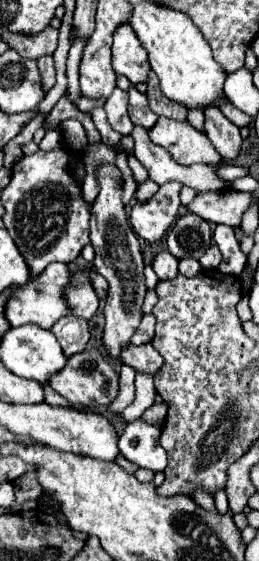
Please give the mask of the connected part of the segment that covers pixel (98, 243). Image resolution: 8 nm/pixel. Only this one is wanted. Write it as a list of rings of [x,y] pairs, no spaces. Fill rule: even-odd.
[[[106,164],[100,168],[100,172],[98,172],[100,194],[92,204],[92,218],[90,218],[90,240],[92,240],[94,252],[96,252],[94,268],[108,280],[108,296],[106,296],[106,304],[104,304],[106,326],[104,326],[102,344],[114,362],[120,362],[120,346],[130,342],[130,336],[136,332],[136,328],[142,320],[140,306],[146,296],[144,274],[142,274],[144,262],[142,262],[140,242],[128,222],[126,208],[120,200],[120,194],[122,194],[120,176],[122,176],[120,170],[112,164]]]

